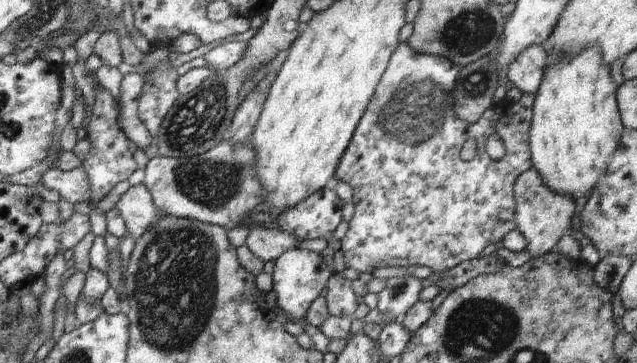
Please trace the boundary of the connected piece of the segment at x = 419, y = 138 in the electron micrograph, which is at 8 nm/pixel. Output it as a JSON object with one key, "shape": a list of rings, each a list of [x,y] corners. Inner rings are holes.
{"shape":[[[408,43],[396,45],[396,51],[376,85],[368,111],[364,111],[364,119],[360,119],[360,127],[356,127],[356,135],[352,135],[352,143],[348,145],[348,151],[344,151],[344,159],[340,159],[336,175],[332,175],[332,183],[348,183],[354,191],[354,215],[344,239],[340,239],[346,269],[352,267],[360,273],[372,273],[378,267],[422,265],[432,269],[432,273],[442,273],[464,261],[474,261],[488,243],[496,245],[504,235],[516,229],[514,183],[518,175],[534,167],[528,147],[532,109],[500,101],[486,109],[482,119],[474,125],[466,123],[454,111],[452,91],[458,73],[460,67],[446,57],[422,55]],[[492,133],[498,135],[506,149],[506,155],[500,161],[492,161],[484,153],[484,141]],[[468,137],[476,139],[478,151],[470,161],[462,161],[458,153]]]}

